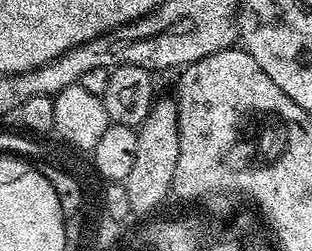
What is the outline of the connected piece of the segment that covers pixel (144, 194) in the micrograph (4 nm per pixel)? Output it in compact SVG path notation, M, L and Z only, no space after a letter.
M157 98L152 104L146 121L142 121L136 132L138 137L138 149L136 160L125 177L127 184L126 197L129 199L130 207L147 210L156 203L157 199L164 193L164 189L170 189L178 178L176 166L178 165L178 109L175 98Z

